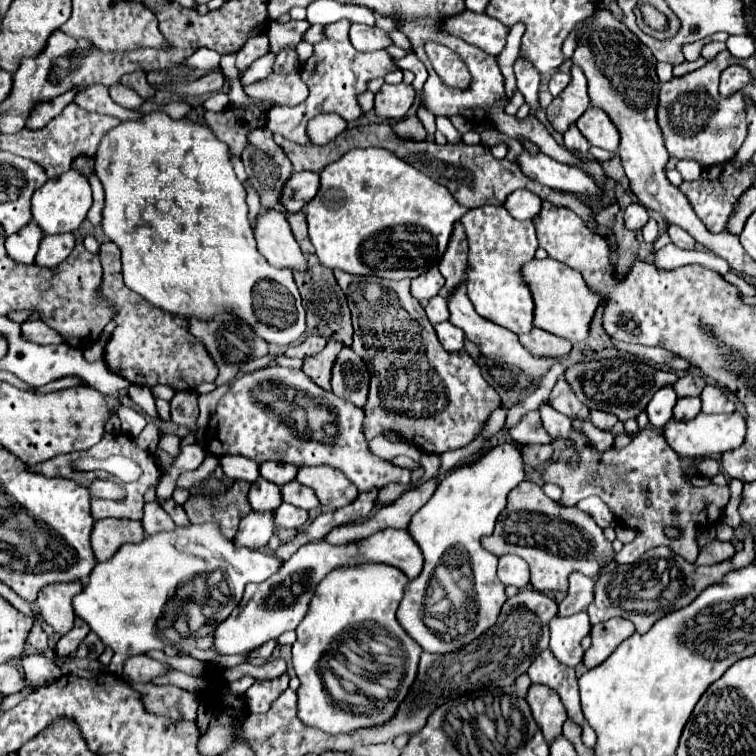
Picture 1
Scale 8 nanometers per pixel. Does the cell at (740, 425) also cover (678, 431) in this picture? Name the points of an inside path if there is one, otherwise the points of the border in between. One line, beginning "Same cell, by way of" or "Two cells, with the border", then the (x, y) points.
Same cell, by way of (709, 434)

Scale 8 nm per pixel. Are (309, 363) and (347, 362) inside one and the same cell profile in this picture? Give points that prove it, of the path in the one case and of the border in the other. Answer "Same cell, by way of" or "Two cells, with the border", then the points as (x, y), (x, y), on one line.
Two cells, with the border (331, 391), (332, 370), (334, 369), (336, 360), (338, 359), (338, 356), (340, 355), (340, 352), (342, 351), (342, 348), (344, 348), (345, 345)

